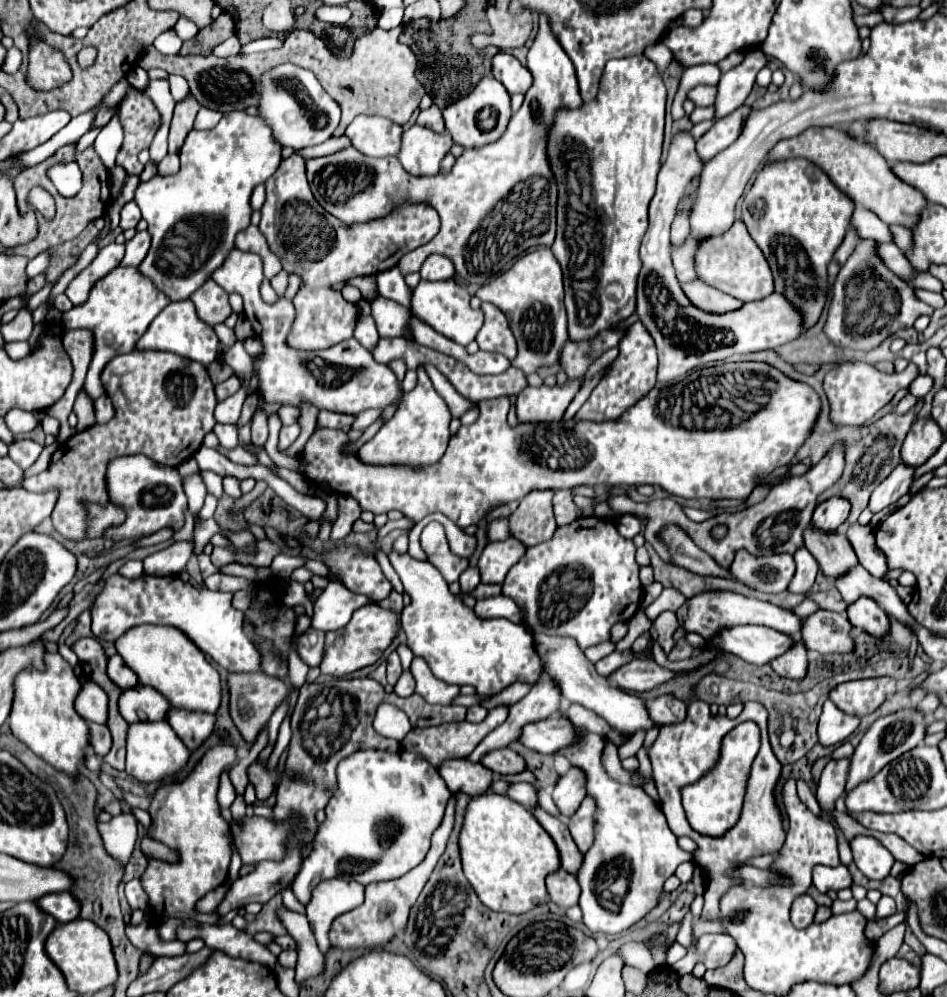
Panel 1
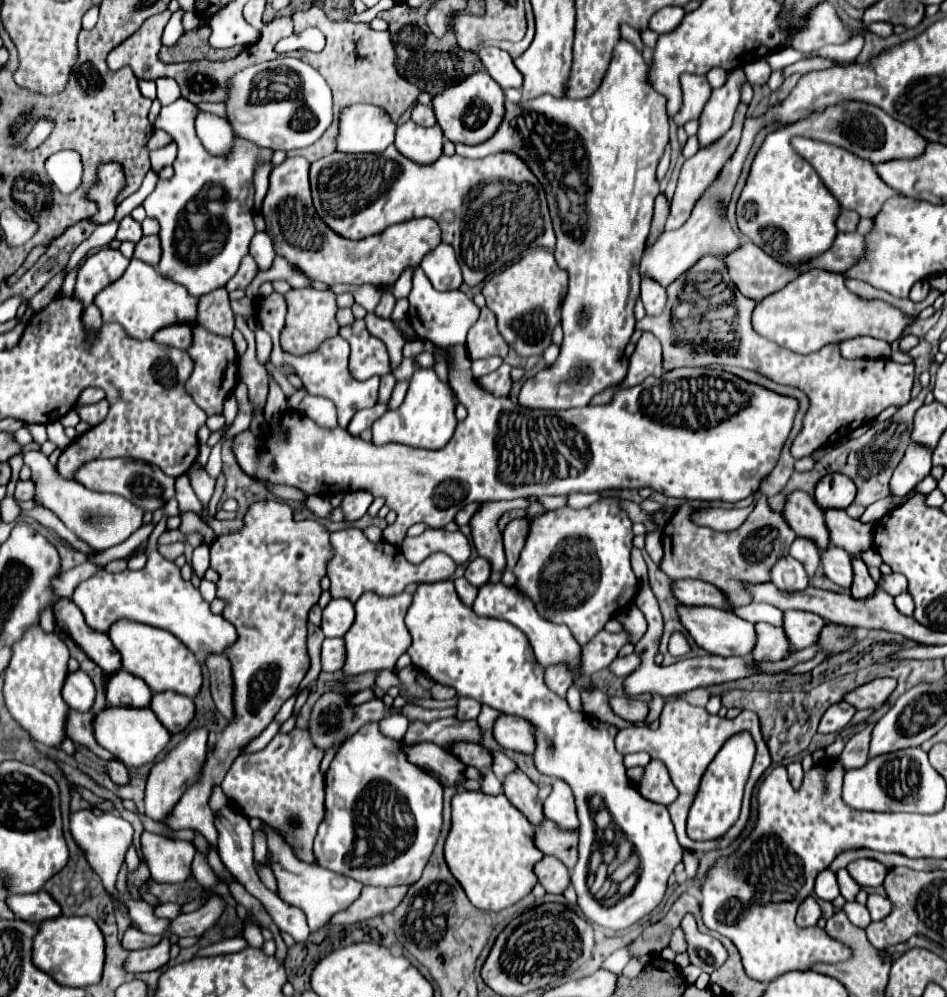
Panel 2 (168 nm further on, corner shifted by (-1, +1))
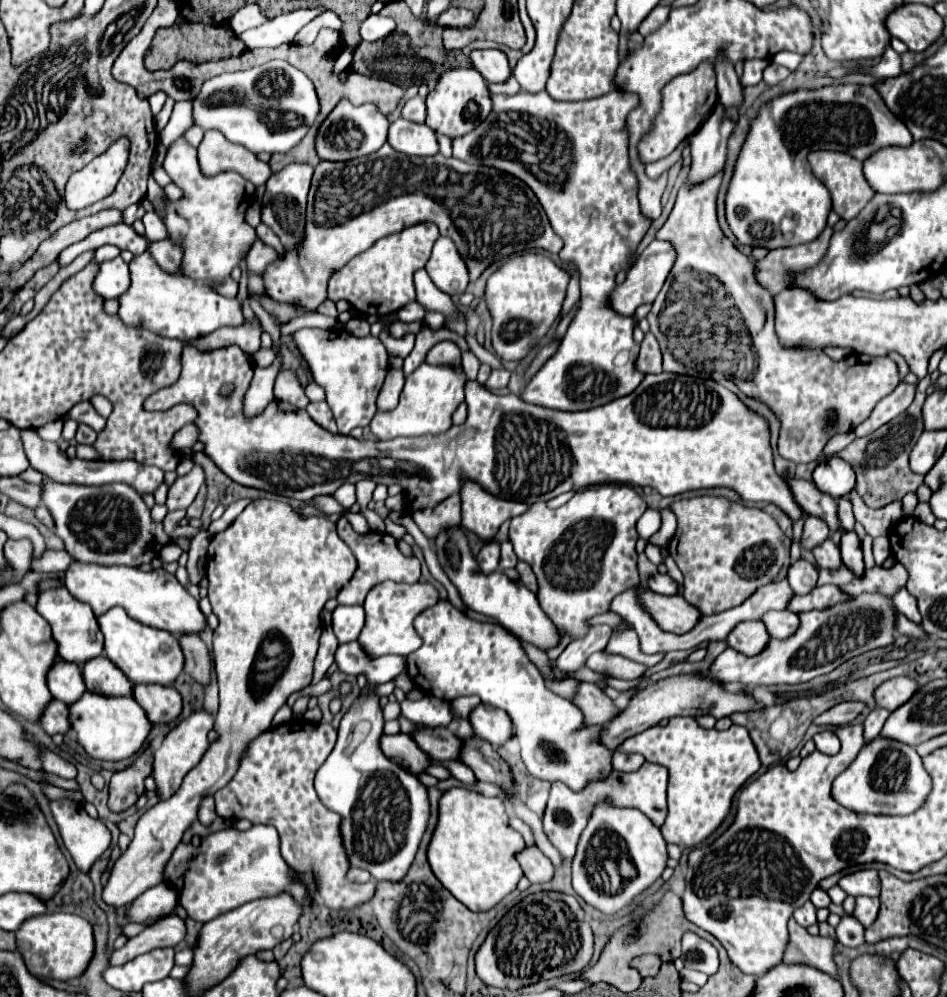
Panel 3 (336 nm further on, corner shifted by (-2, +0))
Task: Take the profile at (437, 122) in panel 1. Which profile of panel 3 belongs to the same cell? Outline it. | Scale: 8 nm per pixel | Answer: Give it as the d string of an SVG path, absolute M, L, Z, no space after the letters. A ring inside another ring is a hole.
M420 96L410 98L406 102L404 110L402 110L402 118L410 120L410 122L418 122L418 124L426 122L426 104L424 104L424 100Z

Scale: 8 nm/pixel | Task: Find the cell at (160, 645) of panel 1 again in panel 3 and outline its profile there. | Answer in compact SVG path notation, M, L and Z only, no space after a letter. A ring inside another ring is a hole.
M122 608L108 610L108 614L98 618L98 624L104 634L104 656L110 658L134 684L172 686L184 672L184 654L176 636L128 618Z

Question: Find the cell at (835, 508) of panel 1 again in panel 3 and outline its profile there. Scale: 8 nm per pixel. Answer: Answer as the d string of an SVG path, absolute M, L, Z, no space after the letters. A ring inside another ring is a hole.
M830 458L816 466L814 484L820 492L830 494L832 498L842 498L850 494L856 486L856 474L848 462L840 458Z

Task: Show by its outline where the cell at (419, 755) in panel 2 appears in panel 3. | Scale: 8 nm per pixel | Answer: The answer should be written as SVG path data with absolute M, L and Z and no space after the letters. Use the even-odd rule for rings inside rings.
M396 734L386 736L382 740L382 750L388 760L396 762L398 766L404 766L406 770L414 774L424 774L426 768L430 768L430 756L416 746L414 738L410 734Z

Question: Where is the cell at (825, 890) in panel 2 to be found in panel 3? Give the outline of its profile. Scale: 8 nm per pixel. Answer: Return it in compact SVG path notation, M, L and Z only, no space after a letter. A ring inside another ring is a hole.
M818 886L814 892L812 892L810 900L812 900L812 904L814 904L816 908L828 908L828 906L832 904L832 900L830 900L828 892L826 892L826 890L822 890L820 886Z

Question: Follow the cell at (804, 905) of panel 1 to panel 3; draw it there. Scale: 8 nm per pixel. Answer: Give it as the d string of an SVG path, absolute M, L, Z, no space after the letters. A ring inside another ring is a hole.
M806 902L804 906L800 906L796 912L794 912L794 920L800 924L800 926L812 926L816 924L816 908L812 902Z

